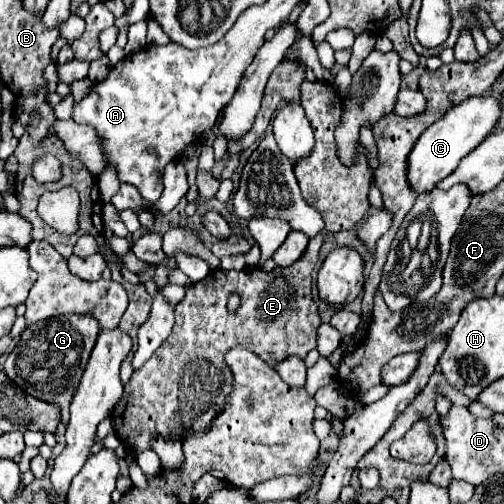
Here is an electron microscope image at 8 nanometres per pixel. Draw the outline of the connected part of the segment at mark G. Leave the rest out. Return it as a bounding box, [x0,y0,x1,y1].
[4,315,98,425]

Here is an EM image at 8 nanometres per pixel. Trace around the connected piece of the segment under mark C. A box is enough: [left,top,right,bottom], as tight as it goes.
[408,95,502,191]

